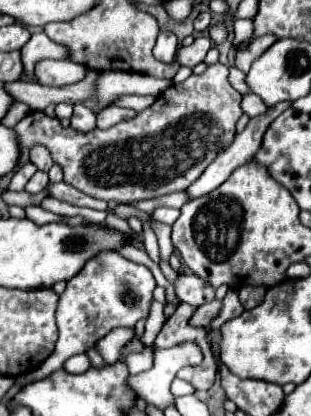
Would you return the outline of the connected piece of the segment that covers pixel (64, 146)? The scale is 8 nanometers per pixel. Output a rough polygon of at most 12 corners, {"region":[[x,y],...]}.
{"region":[[215,63],[137,117],[89,133],[17,123],[65,183],[103,201],[185,191],[235,139]]}

